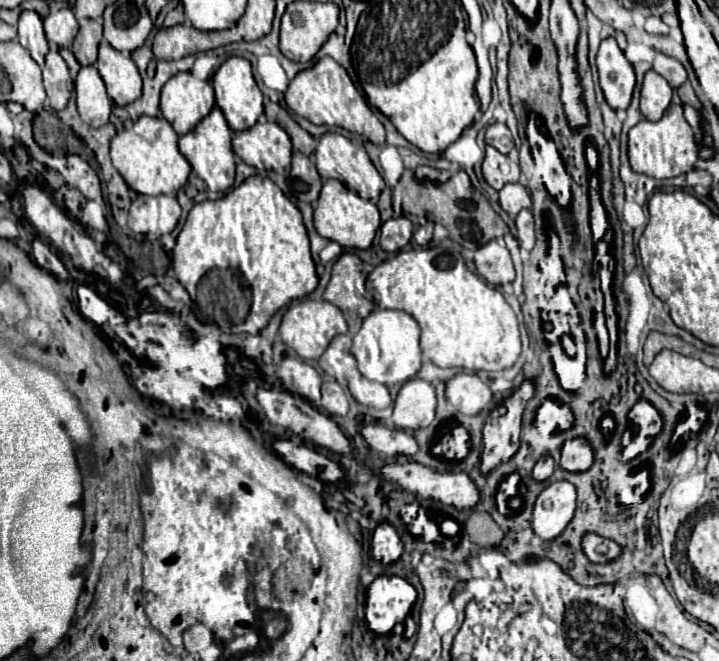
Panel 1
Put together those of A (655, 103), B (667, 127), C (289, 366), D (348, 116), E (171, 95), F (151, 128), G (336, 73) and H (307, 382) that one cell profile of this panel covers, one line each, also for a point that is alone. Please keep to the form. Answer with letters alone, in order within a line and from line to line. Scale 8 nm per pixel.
A
B
C H
D G
E
F

